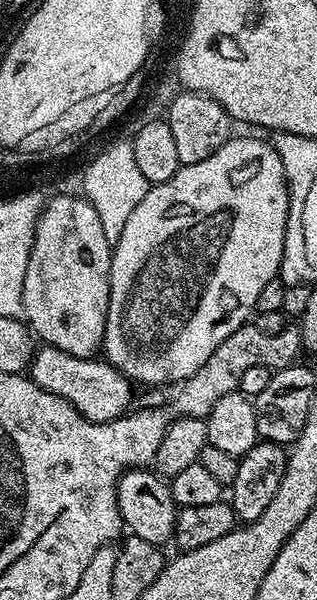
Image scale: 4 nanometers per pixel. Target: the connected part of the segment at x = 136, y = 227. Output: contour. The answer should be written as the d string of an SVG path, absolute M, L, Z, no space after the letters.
M230 136L228 141L207 159L200 163L182 165L167 179L158 185L150 185L147 195L131 211L127 224L123 227L123 235L112 246L111 275L109 276L109 310L105 320L104 360L114 365L130 382L141 385L169 385L172 381L183 383L191 375L211 359L211 354L227 335L231 335L246 324L254 316L259 299L259 291L267 287L267 283L278 280L283 259L283 239L287 235L287 219L289 218L289 187L285 180L285 168L275 146L261 137Z

